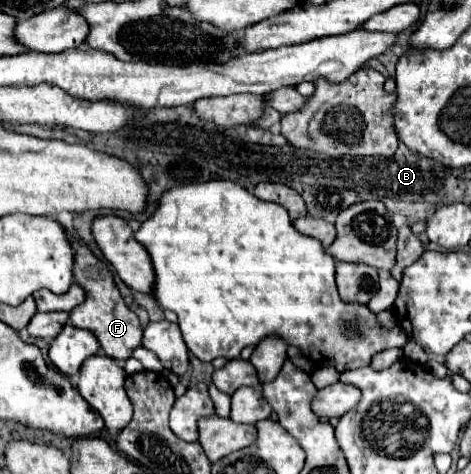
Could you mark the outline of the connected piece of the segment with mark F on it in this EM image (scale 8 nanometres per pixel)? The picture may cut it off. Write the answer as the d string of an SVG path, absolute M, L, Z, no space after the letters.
M65 230L65 232L69 236L69 242L71 242L73 254L75 254L75 266L73 266L75 284L79 284L85 290L85 302L69 312L71 324L93 332L107 356L111 356L115 360L127 360L131 356L133 348L137 348L141 344L143 328L139 324L139 318L135 316L135 312L131 312L125 306L107 264L101 262L97 256L93 256L93 252L87 246L83 246L81 240L75 238L71 230Z

